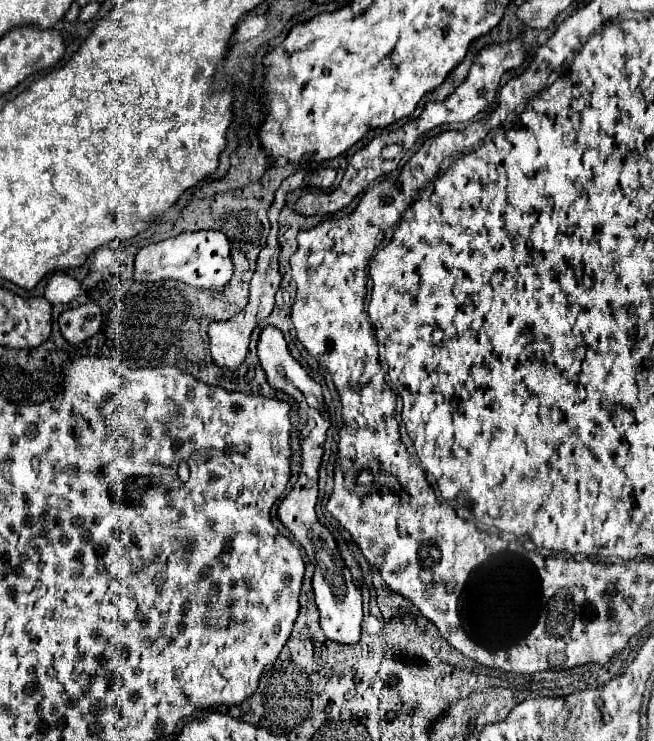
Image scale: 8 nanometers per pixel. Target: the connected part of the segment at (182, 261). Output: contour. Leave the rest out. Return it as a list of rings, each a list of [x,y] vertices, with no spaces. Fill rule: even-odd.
[[[200,230],[200,232],[184,232],[176,238],[168,238],[156,244],[142,246],[136,254],[134,262],[134,278],[140,282],[156,282],[156,280],[178,280],[194,286],[194,260],[198,260],[198,252],[230,252],[226,248],[226,240],[222,240],[222,230]],[[210,236],[214,236],[214,248],[210,248]]]

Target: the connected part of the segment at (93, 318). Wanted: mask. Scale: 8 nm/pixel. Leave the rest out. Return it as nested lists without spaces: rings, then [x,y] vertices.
[[[94,302],[66,310],[58,316],[60,332],[72,344],[92,338],[100,330],[100,324],[102,324],[102,312],[100,306]]]

